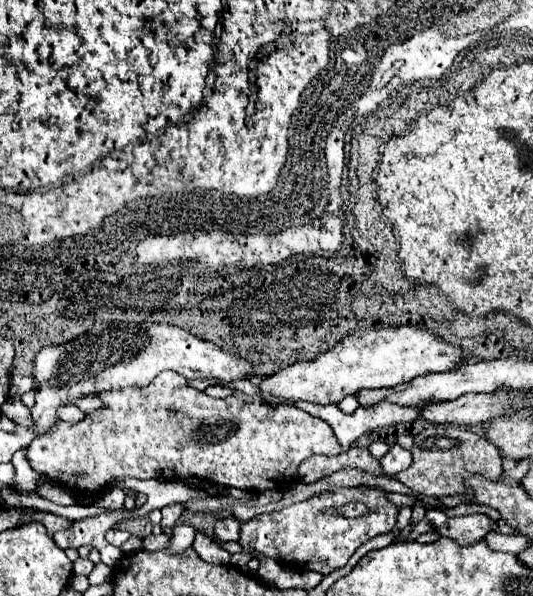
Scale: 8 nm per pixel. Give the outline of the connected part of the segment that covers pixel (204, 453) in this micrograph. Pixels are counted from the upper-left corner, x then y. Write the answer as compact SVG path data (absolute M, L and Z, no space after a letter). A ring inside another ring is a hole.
M161 372L149 386L145 388L125 388L125 390L117 390L117 392L105 392L101 394L101 400L103 400L103 408L93 412L93 414L87 414L81 422L77 424L71 424L71 422L57 422L47 434L35 438L31 444L29 444L29 450L27 450L27 460L29 460L29 466L39 472L41 476L49 478L49 480L59 480L63 482L67 488L79 492L85 496L97 496L101 490L105 490L107 486L113 484L115 478L139 478L139 480L147 480L147 478L155 478L155 480L183 480L185 476L195 476L199 480L207 480L207 482L213 482L213 484L223 484L223 486L235 486L235 488L241 488L241 490L255 490L255 492L263 492L263 490L285 490L293 480L295 480L295 474L297 474L297 468L303 460L307 460L309 456L313 454L323 454L323 456L337 456L339 454L339 442L333 434L333 428L323 422L321 418L317 416L311 416L295 406L271 406L271 404L263 404L263 402L241 402L237 400L235 396L229 396L225 400L217 400L217 398L211 398L207 396L205 392L201 390L193 390L187 386L187 380L175 372Z

